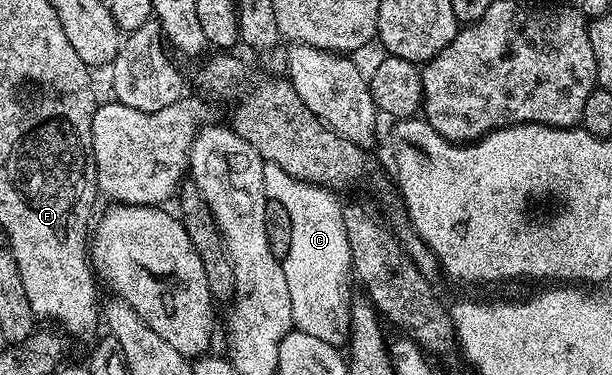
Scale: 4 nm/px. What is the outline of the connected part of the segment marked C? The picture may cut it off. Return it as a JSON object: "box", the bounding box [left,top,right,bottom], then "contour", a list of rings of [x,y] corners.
{"box":[263,163,352,347],"contour":[[[270,163],[263,168],[263,190],[265,199],[280,202],[290,216],[290,249],[281,264],[289,287],[293,327],[327,344],[343,347],[351,329],[346,284],[352,265],[343,203],[331,189],[296,179]]]}

